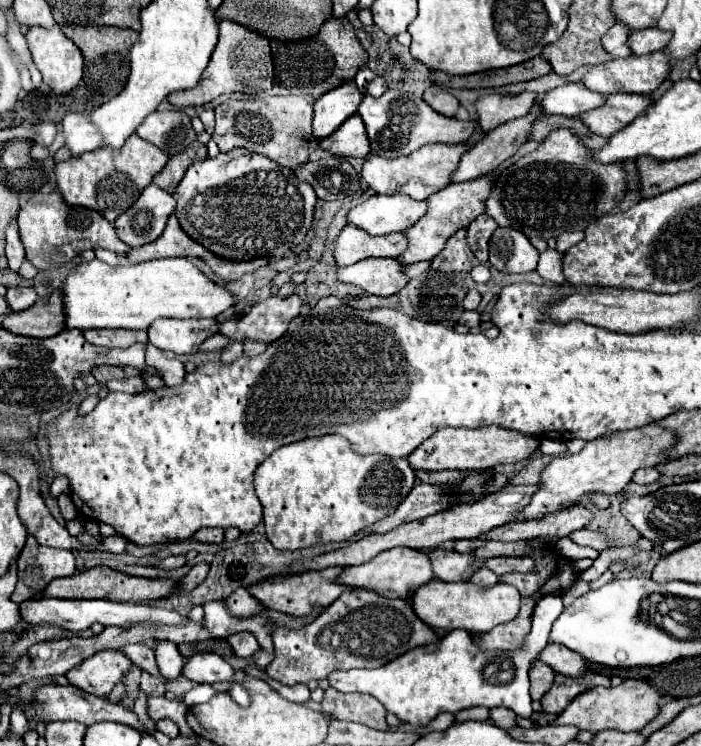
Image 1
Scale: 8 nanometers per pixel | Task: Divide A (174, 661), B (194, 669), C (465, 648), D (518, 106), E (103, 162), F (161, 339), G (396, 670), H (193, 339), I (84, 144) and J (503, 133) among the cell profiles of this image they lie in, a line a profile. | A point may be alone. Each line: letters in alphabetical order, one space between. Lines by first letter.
A
B
C G
D
E
F H
I
J

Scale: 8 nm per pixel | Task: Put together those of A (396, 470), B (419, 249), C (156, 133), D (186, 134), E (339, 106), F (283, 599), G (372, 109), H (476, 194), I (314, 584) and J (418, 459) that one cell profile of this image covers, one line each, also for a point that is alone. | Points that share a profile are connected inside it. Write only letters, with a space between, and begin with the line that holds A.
A
B H
C D
E
F I
G
J

